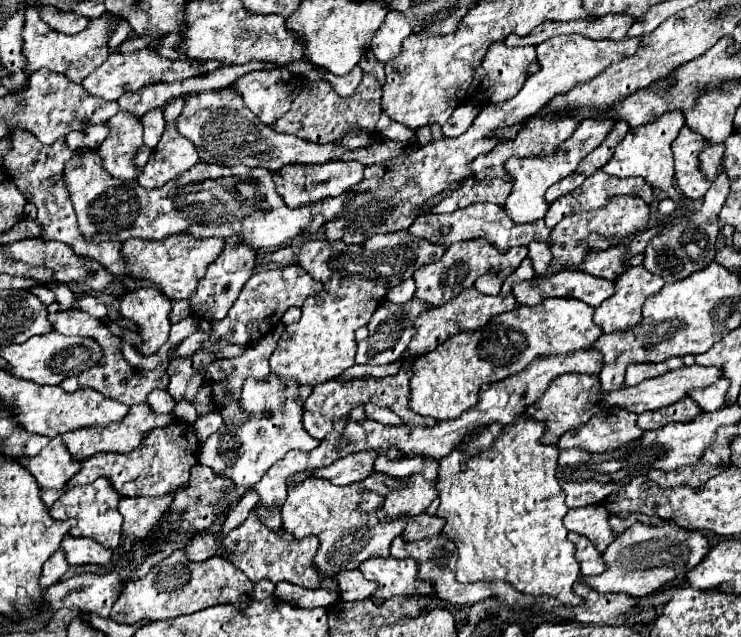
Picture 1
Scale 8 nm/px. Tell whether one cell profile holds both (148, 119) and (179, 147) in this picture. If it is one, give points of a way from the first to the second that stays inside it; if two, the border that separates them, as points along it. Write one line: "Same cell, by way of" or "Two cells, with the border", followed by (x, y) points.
Two cells, with the border (153, 149), (157, 147), (157, 145), (159, 144), (159, 141), (161, 140), (165, 128), (165, 120), (162, 114), (162, 108)

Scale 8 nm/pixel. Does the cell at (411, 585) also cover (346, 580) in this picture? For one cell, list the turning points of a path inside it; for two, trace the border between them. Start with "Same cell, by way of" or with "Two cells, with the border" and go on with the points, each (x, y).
Two cells, with the border (358, 569), (365, 576), (365, 579), (368, 579), (369, 581), (374, 581), (377, 584), (377, 590), (375, 591), (375, 594), (373, 596)

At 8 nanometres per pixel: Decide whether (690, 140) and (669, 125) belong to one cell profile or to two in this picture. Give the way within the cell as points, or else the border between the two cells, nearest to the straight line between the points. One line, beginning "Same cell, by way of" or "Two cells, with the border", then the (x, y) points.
Two cells, with the border (674, 186), (674, 157), (672, 154), (672, 144), (673, 141), (675, 141), (675, 139), (677, 138), (680, 128), (686, 124)

